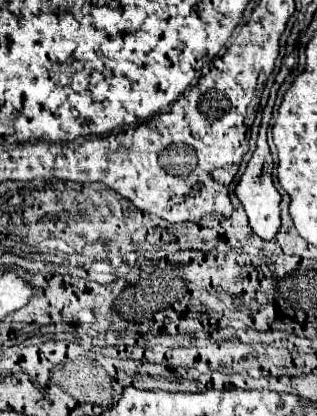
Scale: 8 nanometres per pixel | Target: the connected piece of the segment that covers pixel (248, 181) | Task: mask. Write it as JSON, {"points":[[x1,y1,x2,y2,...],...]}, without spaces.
{"points":[[281,68,275,78,275,82,270,89,267,105,262,111,262,121,257,138,257,150,253,152,253,156,251,156,251,160,249,160,249,164,247,164,247,170,243,172,243,176,241,176,241,180,239,180,237,188,235,188,235,196,239,198,239,202,243,204,247,216,249,216,249,226,251,226,253,232,255,232,259,238,263,238,263,240,273,240,275,234,279,232,279,226,281,226,281,216,279,216,281,194,279,194,277,188,273,186,273,178,271,178,271,172,273,172,273,156,271,156,271,150,269,150,269,144,267,143,267,130,270,126,278,89,290,73,291,70,288,68]]}

